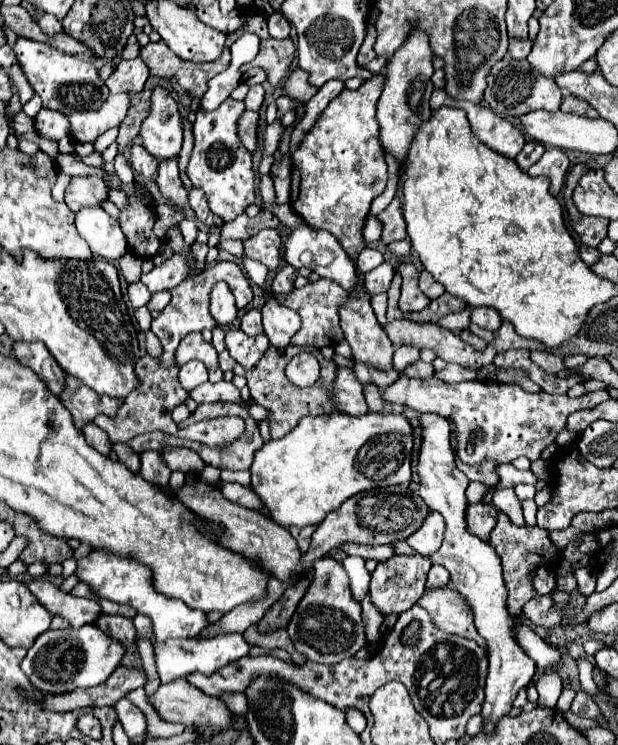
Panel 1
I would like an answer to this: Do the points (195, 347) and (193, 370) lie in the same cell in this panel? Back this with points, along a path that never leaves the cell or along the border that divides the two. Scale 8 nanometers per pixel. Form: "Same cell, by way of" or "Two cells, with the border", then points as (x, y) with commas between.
Two cells, with the border (178, 366), (181, 364), (185, 364), (185, 362), (191, 360), (200, 360), (206, 366), (209, 375), (209, 381)

